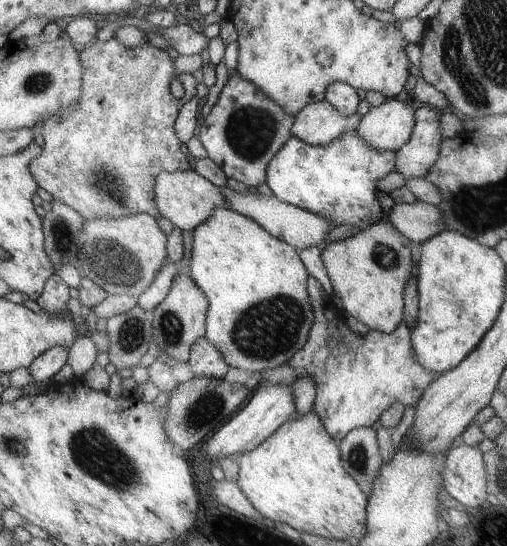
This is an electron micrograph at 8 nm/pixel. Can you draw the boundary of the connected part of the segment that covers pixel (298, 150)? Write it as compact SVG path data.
M357 130L339 134L331 144L311 146L299 138L293 138L273 156L267 168L265 184L281 202L315 212L331 222L331 226L353 226L359 232L373 224L379 224L383 216L377 196L375 180L395 172L397 152L379 152L371 148Z

